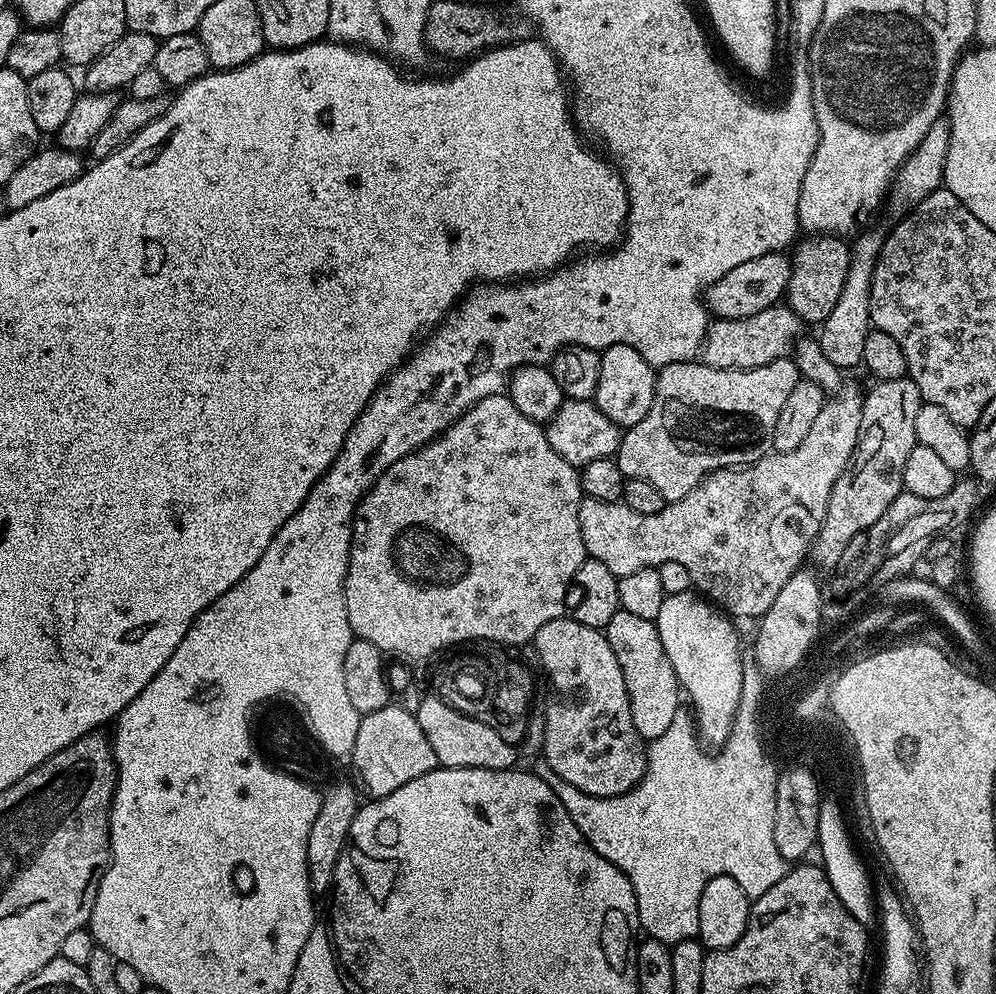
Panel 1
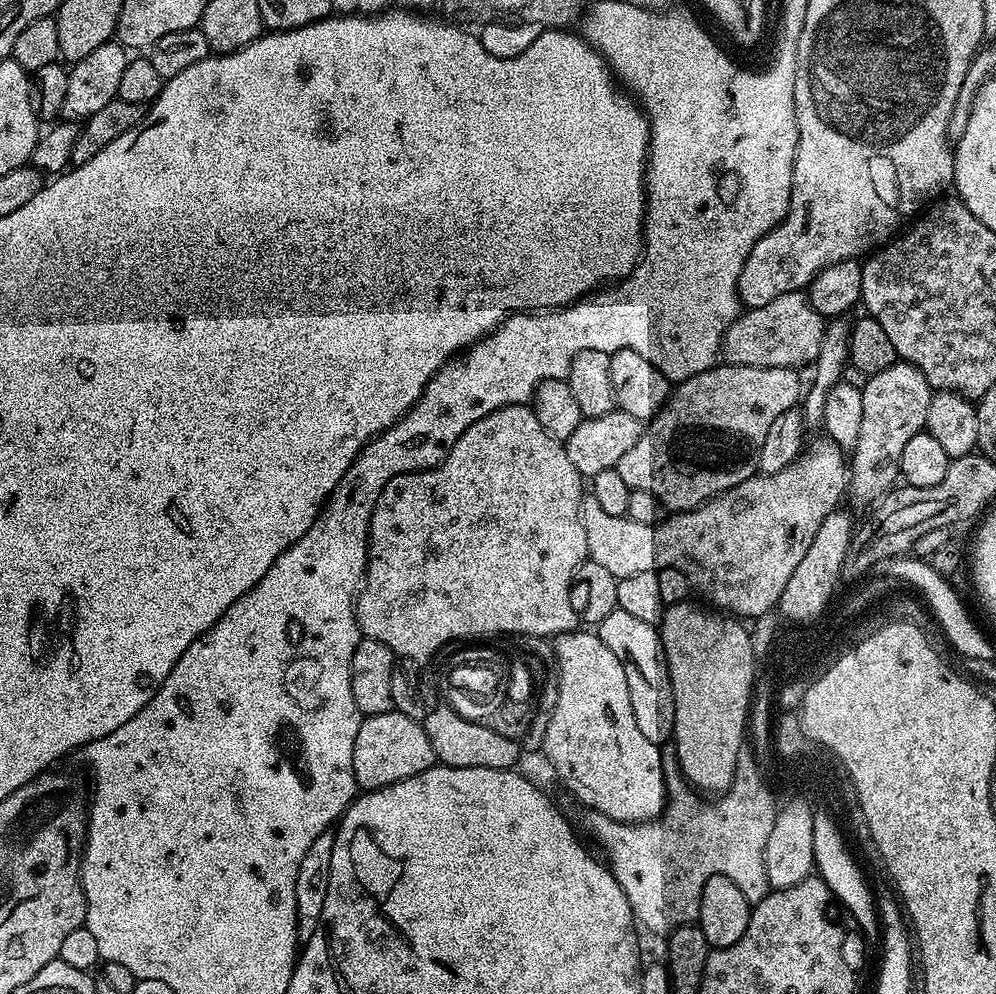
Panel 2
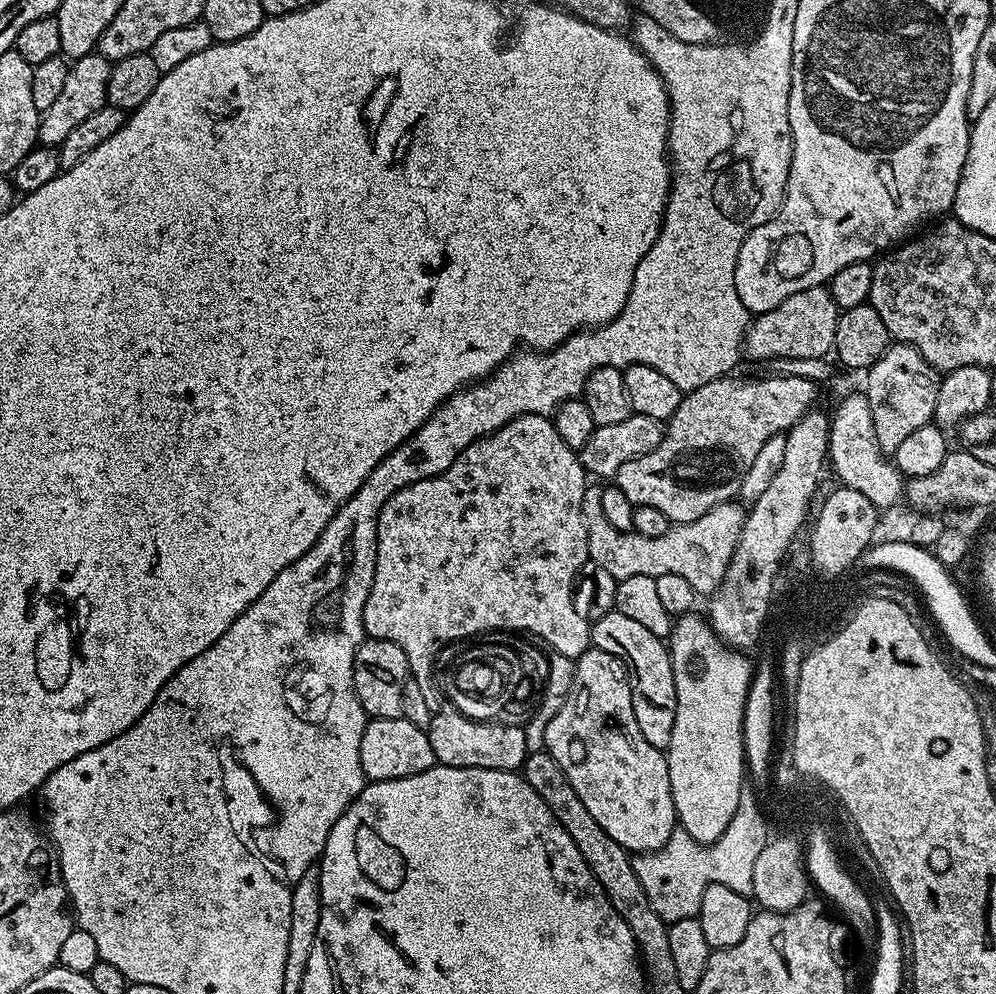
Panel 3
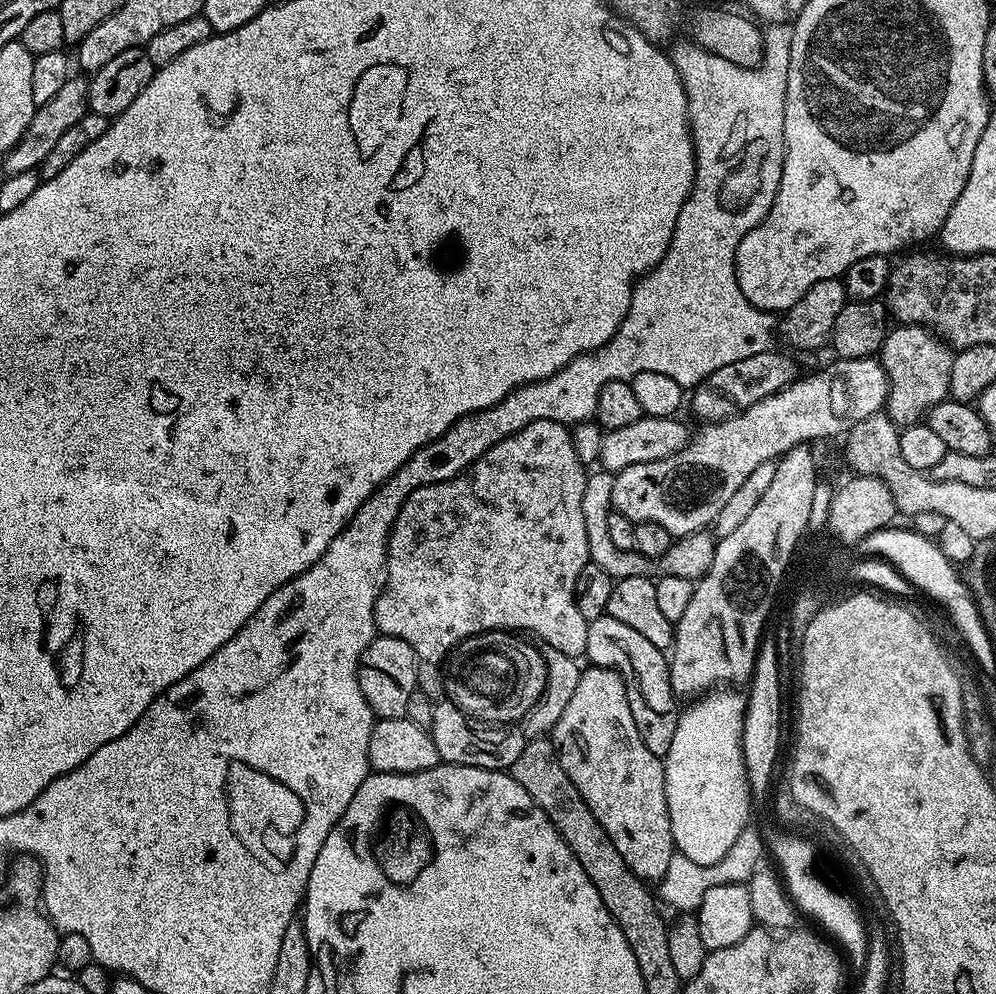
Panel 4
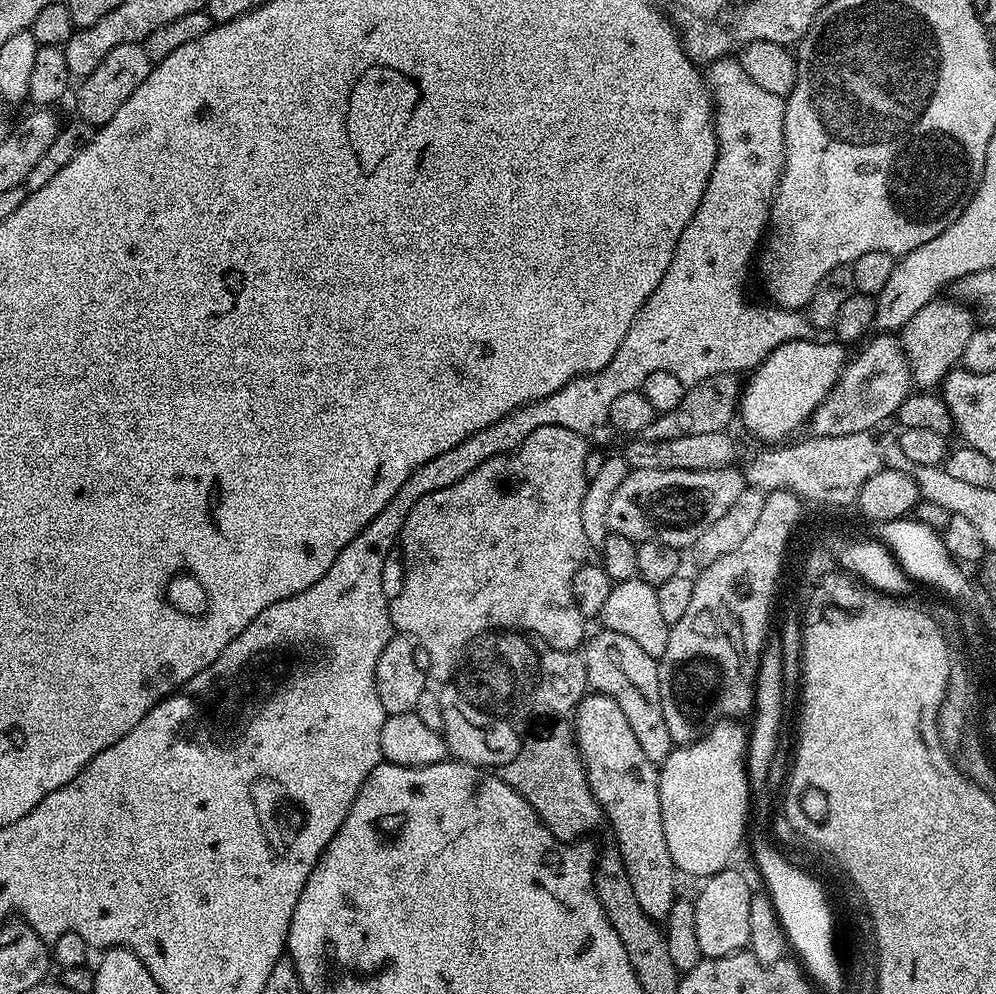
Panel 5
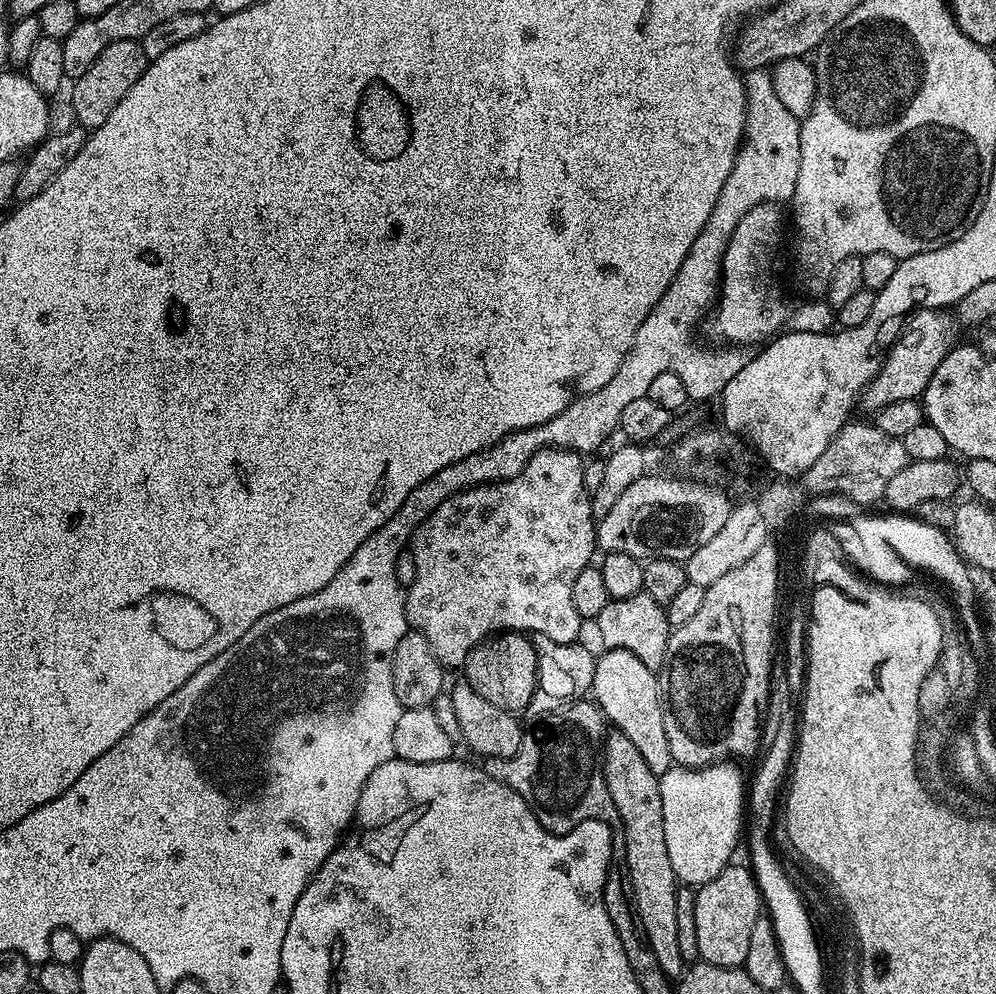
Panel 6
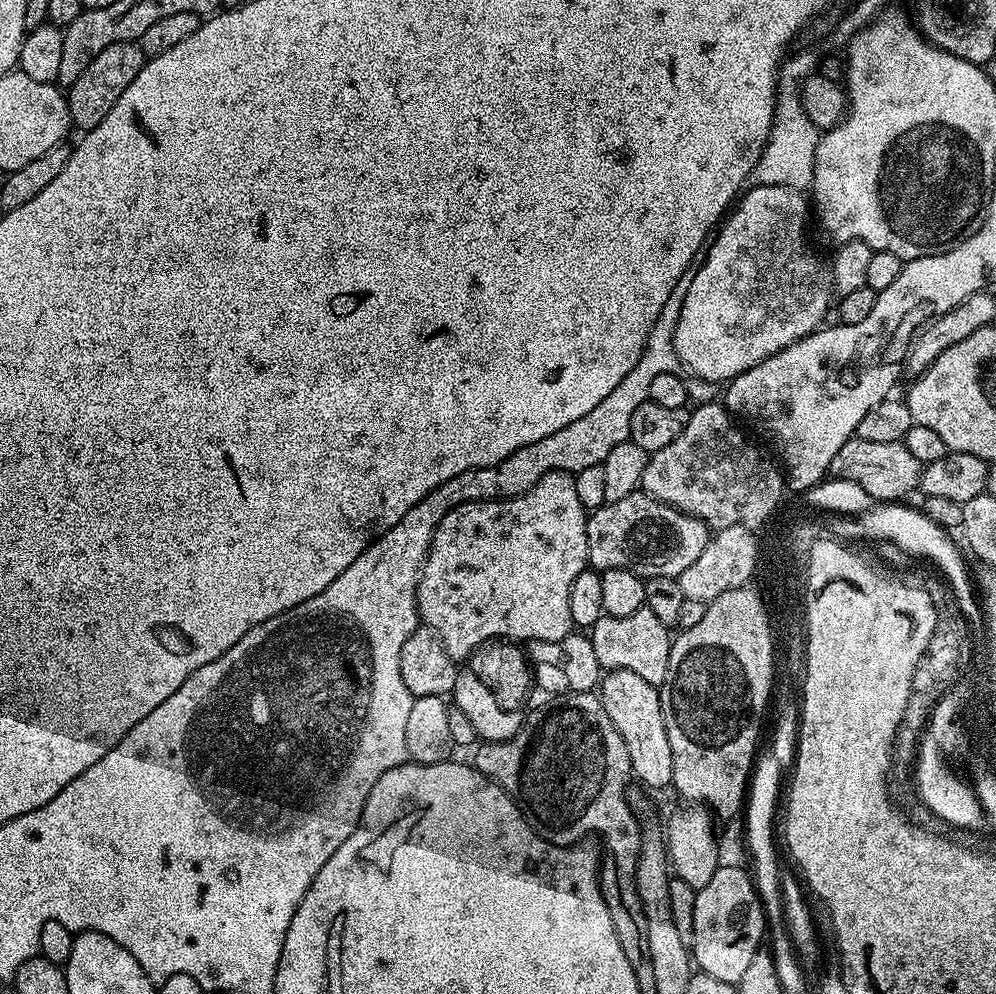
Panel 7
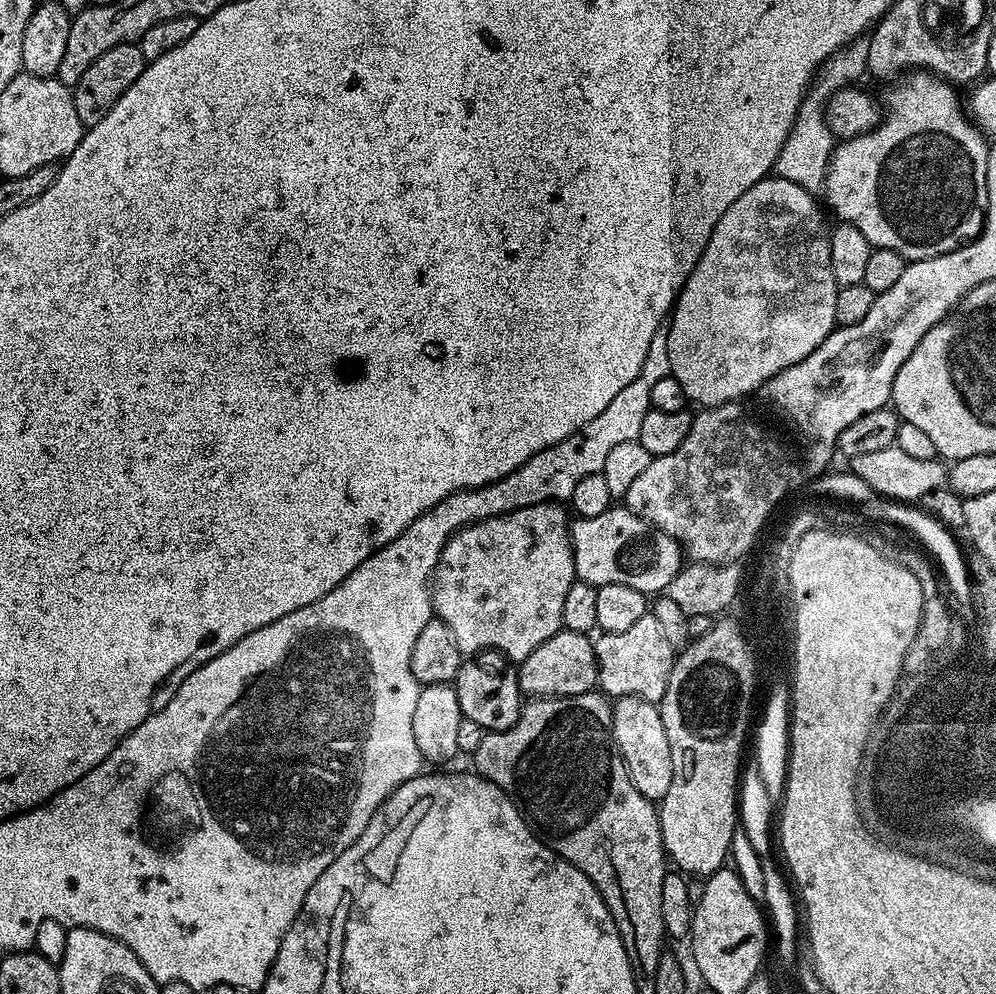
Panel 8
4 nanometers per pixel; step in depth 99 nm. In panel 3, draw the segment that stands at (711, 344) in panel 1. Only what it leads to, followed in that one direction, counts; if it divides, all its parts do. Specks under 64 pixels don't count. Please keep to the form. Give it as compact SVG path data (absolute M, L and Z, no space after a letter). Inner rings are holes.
M821 286L802 290L798 294L790 294L782 306L774 306L774 310L759 313L749 323L744 332L742 352L752 360L767 360L773 362L778 359L806 359L827 357L834 349L834 330L838 326L841 309L837 308L834 298L829 294L827 287Z

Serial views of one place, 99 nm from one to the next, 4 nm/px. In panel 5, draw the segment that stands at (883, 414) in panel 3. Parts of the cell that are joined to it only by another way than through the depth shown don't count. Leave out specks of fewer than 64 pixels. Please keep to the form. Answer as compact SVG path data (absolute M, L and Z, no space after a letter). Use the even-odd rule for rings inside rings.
M937 298L922 306L922 310L918 310L918 314L904 324L898 336L900 345L904 347L912 383L920 390L932 390L943 385L948 373L963 361L966 342L970 342L972 333L978 327L969 305L952 298L944 299Z

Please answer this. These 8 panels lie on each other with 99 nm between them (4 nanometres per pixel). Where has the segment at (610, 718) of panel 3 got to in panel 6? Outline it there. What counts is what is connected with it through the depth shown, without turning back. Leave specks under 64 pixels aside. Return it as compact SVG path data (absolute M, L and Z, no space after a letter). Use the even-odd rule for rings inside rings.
M615 730L607 733L604 742L604 777L606 790L610 790L610 798L620 816L619 827L624 828L623 863L626 865L630 900L638 927L648 941L654 958L658 958L658 966L670 978L679 977L685 971L686 961L678 947L678 881L667 854L658 777L652 773L650 766L646 766L634 742L630 742L626 734Z

